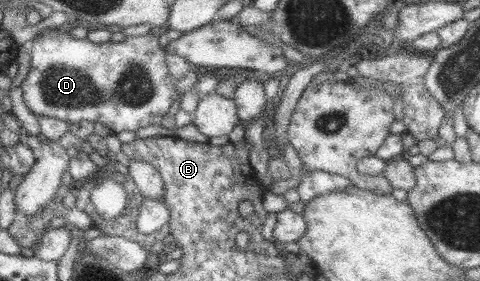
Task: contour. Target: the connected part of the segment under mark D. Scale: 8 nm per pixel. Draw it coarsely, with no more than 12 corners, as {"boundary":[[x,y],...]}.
{"boundary":[[147,32],[31,39],[21,99],[36,117],[160,125],[177,99]]}

